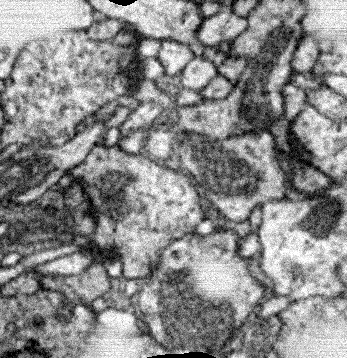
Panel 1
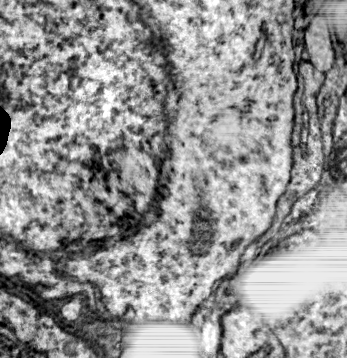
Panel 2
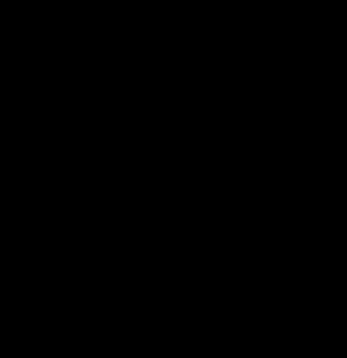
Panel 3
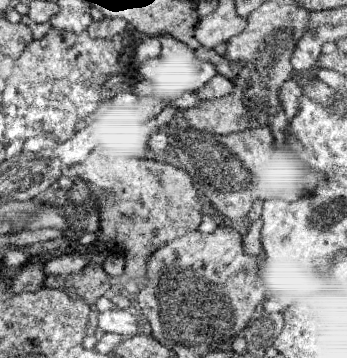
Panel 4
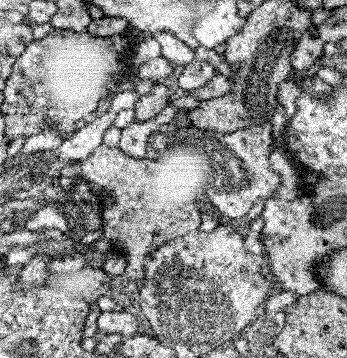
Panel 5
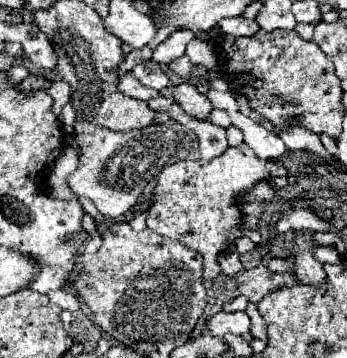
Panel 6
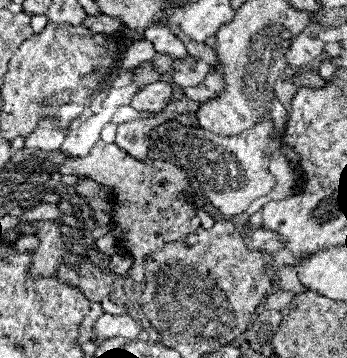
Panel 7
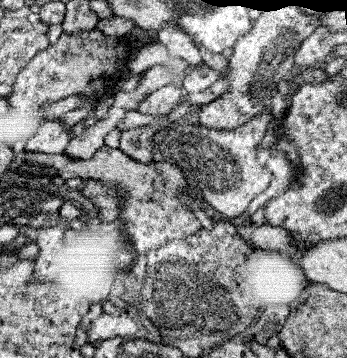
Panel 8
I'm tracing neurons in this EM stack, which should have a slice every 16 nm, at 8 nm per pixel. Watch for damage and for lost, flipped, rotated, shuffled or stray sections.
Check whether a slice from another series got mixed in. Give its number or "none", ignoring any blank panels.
2

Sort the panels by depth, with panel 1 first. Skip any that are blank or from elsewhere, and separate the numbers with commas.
1, 4, 5, 6, 7, 8

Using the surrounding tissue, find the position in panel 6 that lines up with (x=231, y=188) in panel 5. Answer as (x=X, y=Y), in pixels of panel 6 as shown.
(x=115, y=188)

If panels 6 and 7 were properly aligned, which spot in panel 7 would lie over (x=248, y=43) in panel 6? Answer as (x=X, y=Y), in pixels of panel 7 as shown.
(x=93, y=40)

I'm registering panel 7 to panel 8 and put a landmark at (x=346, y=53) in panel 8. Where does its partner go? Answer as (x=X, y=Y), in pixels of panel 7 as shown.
(x=338, y=52)

